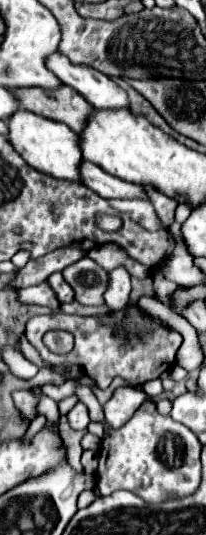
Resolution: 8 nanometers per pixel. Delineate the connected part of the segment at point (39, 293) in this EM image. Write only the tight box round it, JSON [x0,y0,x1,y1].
[18,281,182,389]

